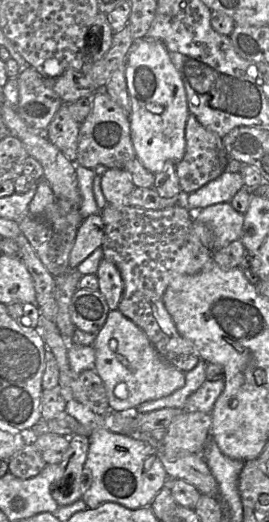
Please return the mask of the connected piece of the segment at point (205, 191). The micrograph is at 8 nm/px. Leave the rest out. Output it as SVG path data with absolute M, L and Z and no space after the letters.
M225 171L215 180L188 194L187 210L204 209L218 203L230 203L243 187L245 184L240 172Z

